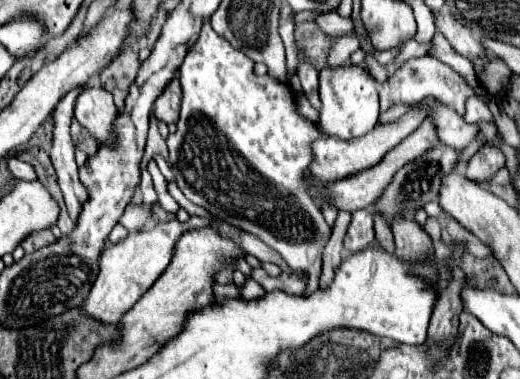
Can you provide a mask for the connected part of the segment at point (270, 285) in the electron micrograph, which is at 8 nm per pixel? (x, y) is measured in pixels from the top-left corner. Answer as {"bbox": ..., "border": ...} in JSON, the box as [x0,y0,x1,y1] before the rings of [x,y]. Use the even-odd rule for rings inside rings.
{"bbox":[253,268,307,294],"border":[[[263,268],[253,270],[253,280],[259,282],[267,292],[281,290],[281,292],[287,292],[287,294],[303,294],[305,284],[307,284],[305,280],[297,278],[295,274],[281,274],[279,278],[271,278]]]}

